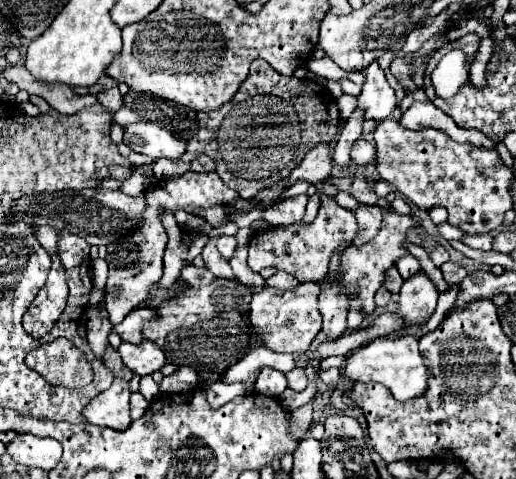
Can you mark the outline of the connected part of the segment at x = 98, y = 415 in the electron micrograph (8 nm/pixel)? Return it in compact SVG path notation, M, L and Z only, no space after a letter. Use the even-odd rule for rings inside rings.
M113 379L113 385L91 399L85 407L83 415L93 425L111 427L117 431L125 431L131 423L129 417L129 385L123 379Z

